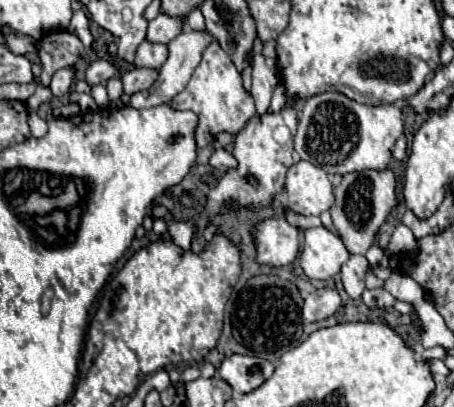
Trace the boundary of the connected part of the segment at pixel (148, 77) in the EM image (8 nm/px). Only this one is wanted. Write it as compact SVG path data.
M129 69L127 73L121 75L121 81L123 81L123 89L127 95L131 93L137 93L137 91L143 91L147 87L151 87L151 83L155 83L157 79L157 69Z

